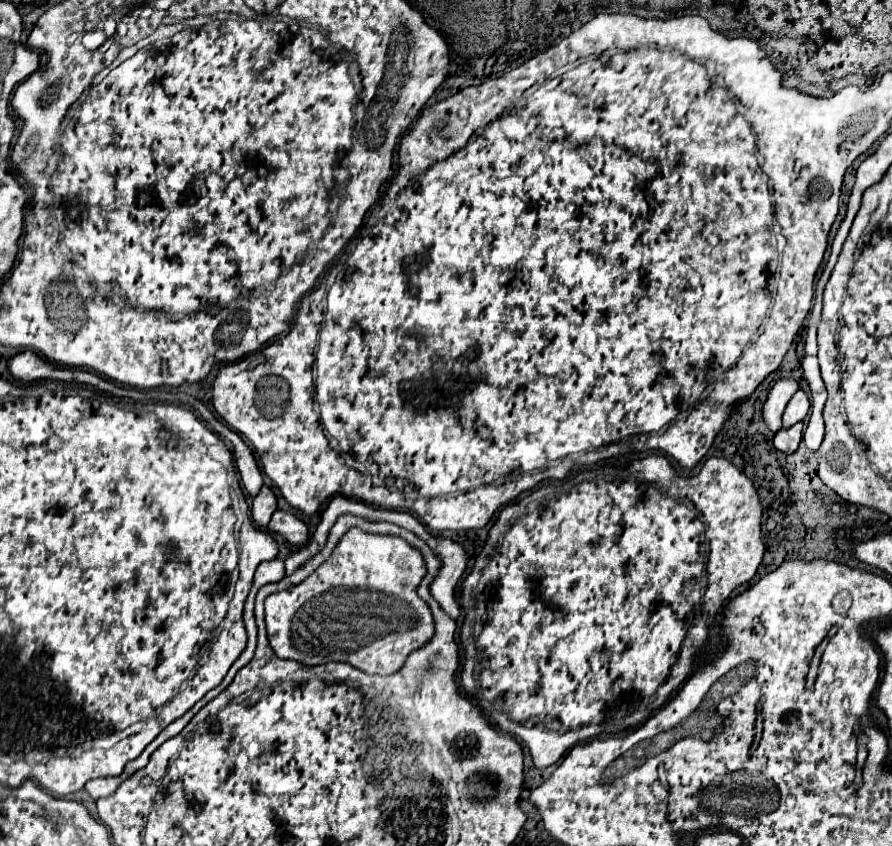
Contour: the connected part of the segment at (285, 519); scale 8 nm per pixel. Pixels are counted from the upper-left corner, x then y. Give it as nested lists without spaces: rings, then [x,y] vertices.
[[[276,510],[272,514],[272,520],[270,520],[268,528],[272,532],[278,532],[280,536],[284,536],[294,546],[304,546],[308,542],[308,528],[306,528],[306,524],[302,520],[298,520],[290,512]]]

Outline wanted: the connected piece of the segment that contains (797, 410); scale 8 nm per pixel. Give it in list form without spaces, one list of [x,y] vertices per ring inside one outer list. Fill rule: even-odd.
[[[798,390],[798,392],[792,396],[792,400],[788,402],[786,410],[784,410],[784,428],[790,428],[790,426],[794,426],[796,422],[802,422],[804,416],[808,414],[808,410],[810,410],[810,402],[808,402],[806,392]]]

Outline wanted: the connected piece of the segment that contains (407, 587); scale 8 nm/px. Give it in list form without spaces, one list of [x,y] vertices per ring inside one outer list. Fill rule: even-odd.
[[[350,528],[336,544],[330,558],[322,562],[304,582],[266,598],[266,632],[270,648],[278,658],[294,660],[304,666],[338,660],[348,662],[366,674],[390,676],[404,666],[406,658],[414,650],[426,646],[434,636],[432,612],[416,592],[424,574],[426,564],[420,550],[414,550],[406,540]]]

